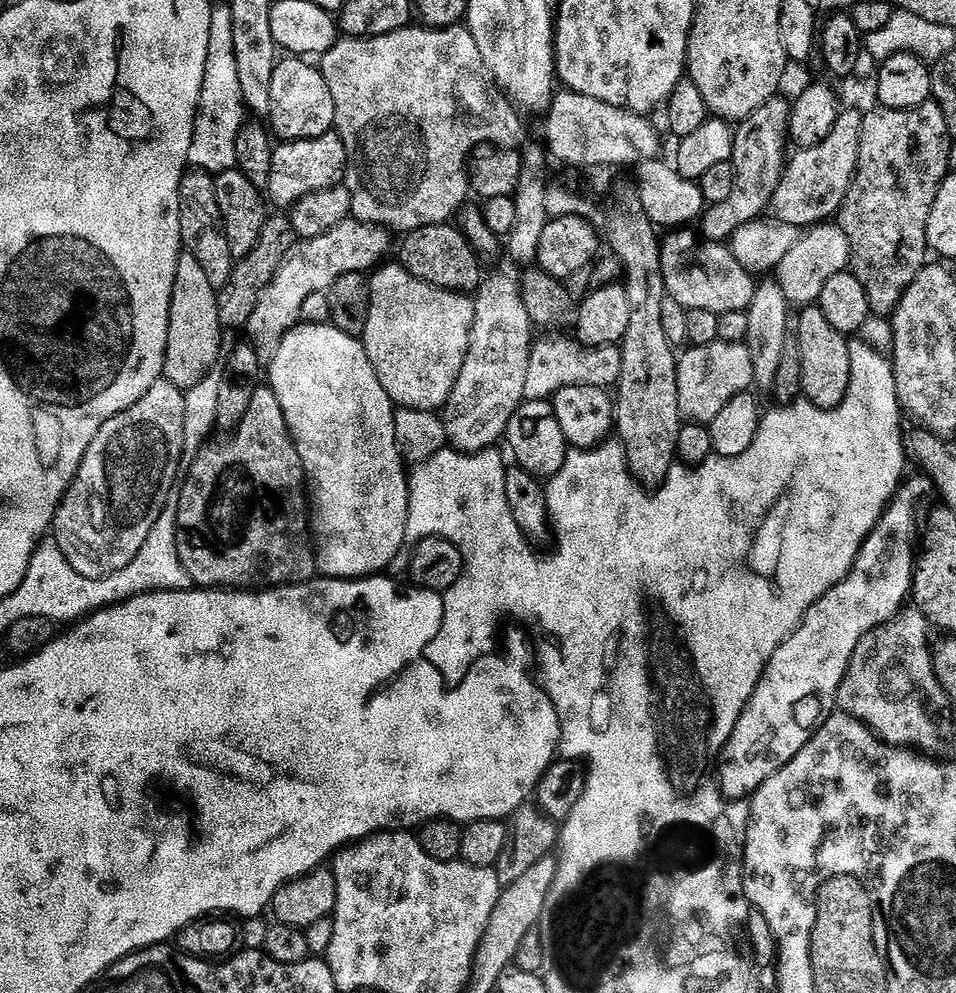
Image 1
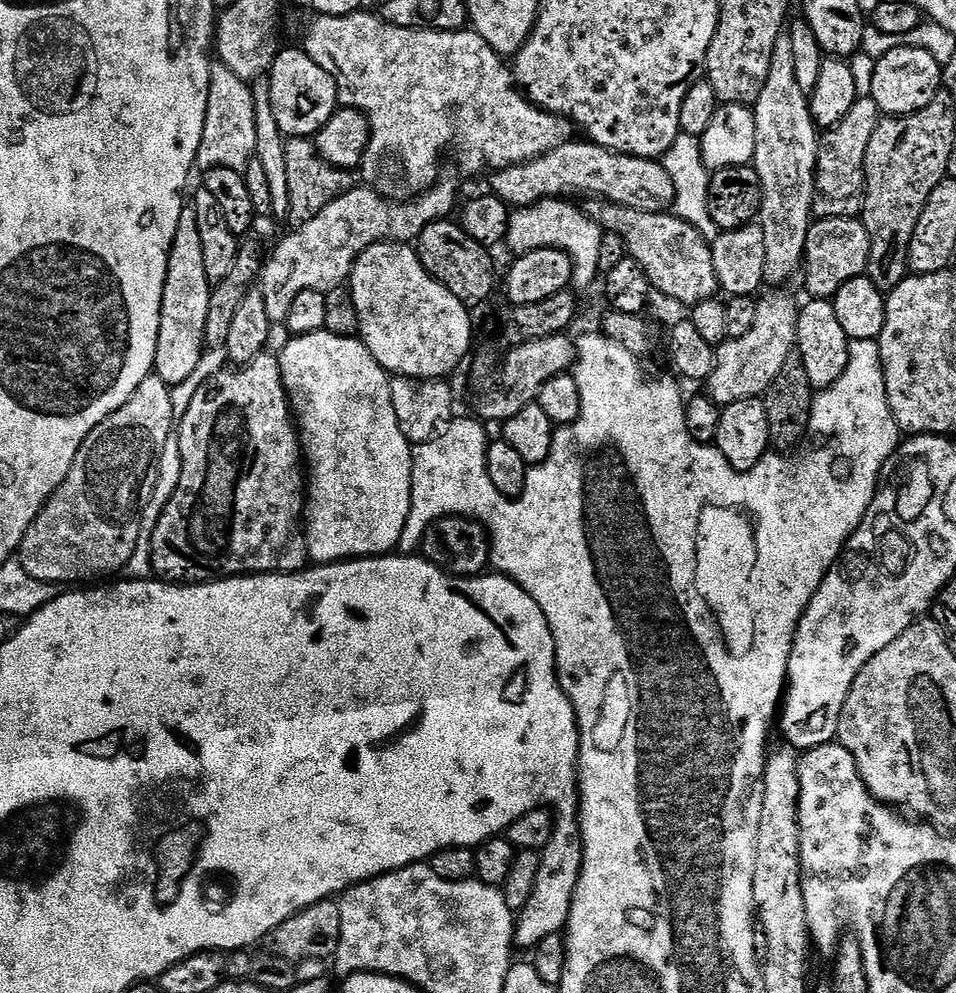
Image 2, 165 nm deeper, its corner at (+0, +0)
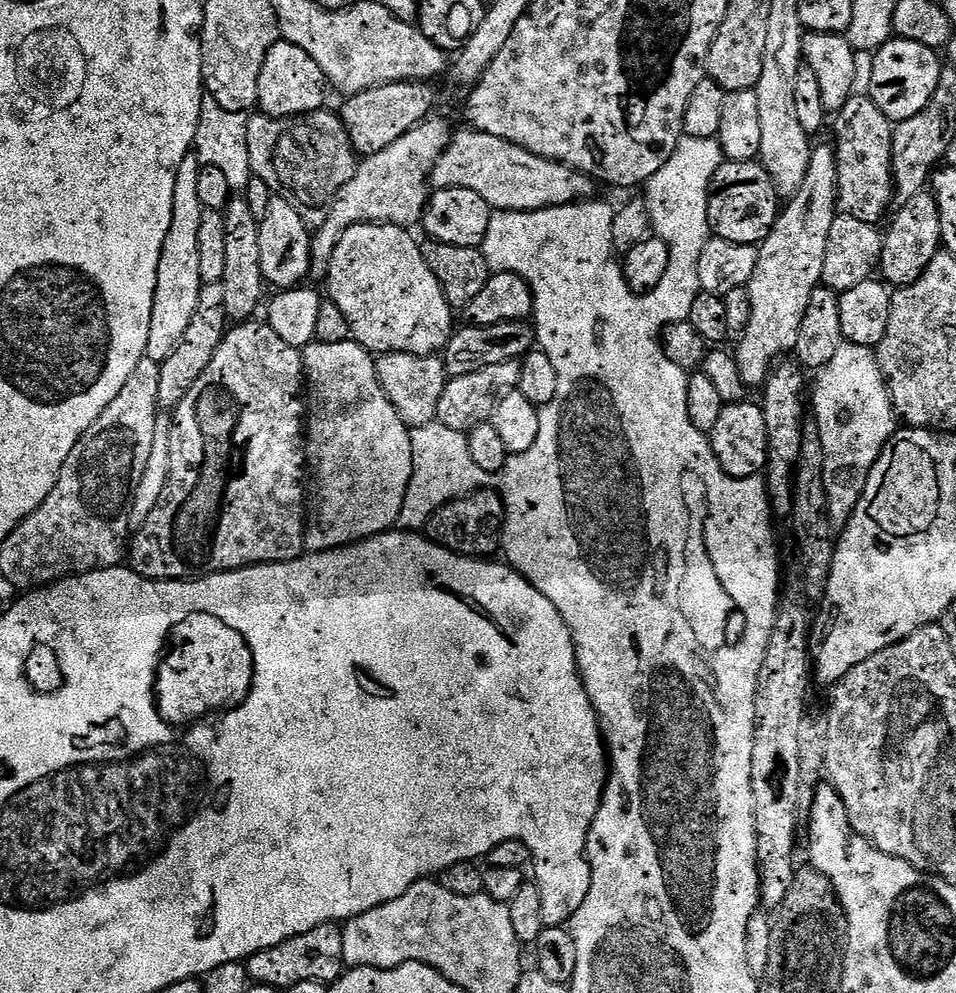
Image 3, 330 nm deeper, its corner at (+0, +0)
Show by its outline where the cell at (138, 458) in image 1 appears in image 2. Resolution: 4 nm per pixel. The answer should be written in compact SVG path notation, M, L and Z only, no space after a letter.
M153 374L138 386L127 404L108 415L90 432L75 455L66 482L54 490L22 538L18 559L28 574L47 584L76 586L81 582L99 581L96 580L99 576L108 576L111 572L123 573L138 546L142 514L146 510L146 502L150 502L150 494L154 494L162 451L166 442L173 439L177 420L171 387Z

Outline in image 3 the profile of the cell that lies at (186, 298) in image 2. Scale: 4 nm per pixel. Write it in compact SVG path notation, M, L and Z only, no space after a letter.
M194 154L182 160L174 184L174 208L171 211L170 230L163 243L156 275L154 309L151 310L150 338L145 355L160 363L170 356L190 326L198 306L203 284L199 273L198 229L201 225L202 206L198 193L198 174L201 164Z

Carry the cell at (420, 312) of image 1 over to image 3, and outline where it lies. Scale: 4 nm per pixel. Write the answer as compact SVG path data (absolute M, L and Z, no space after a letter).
M355 224L350 226L350 230L346 230L346 234L342 234L338 246L334 246L334 258L330 258L330 266L328 267L328 275L326 277L326 283L328 283L327 299L332 300L334 306L338 306L338 310L342 310L342 314L346 314L346 322L350 322L352 339L373 354L401 352L402 354L434 356L443 353L444 347L448 345L448 340L452 337L454 331L454 323L452 324L454 309L449 304L446 294L438 282L438 278L434 278L430 266L426 266L426 258L424 257L421 245L419 243L416 245L416 240L411 236L412 234L409 229L399 228L393 224Z

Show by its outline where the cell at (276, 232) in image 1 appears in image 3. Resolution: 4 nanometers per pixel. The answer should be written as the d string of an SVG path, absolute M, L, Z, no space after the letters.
M221 283L203 285L198 306L190 319L190 326L187 327L181 340L168 358L160 362L161 374L158 377L158 404L161 409L175 410L190 394L190 386L202 378L206 366L214 358L218 346L222 346L224 333L228 331L230 321L226 312L225 291Z

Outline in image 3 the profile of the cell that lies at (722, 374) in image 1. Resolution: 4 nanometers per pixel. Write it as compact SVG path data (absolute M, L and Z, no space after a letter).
M817 143L812 150L802 191L787 201L776 219L776 229L759 245L758 266L754 266L754 278L748 283L750 326L746 326L746 334L735 345L734 355L742 382L746 382L749 389L764 386L778 361L784 358L779 356L787 352L789 355L795 349L806 306L810 306L810 294L822 284L826 242L830 242L830 226L834 226L838 215L838 190L839 166L835 147L831 143Z

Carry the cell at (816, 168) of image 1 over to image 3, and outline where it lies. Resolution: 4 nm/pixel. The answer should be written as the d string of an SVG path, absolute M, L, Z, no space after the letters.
M853 95L835 117L834 147L839 166L837 209L841 215L858 216L862 222L879 225L890 202L895 185L892 182L893 123L881 108L867 96Z

